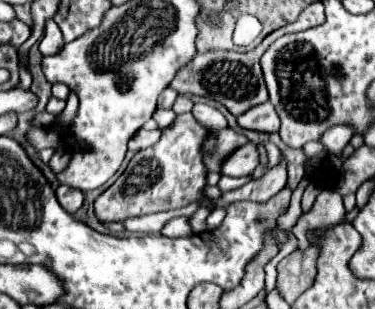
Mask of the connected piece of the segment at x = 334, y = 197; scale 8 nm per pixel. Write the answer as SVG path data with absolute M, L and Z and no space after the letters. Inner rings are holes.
M324 187L322 193L318 195L312 211L304 213L298 223L292 227L294 237L298 239L298 251L304 251L310 247L308 243L308 233L316 227L322 225L332 225L340 223L344 219L344 205L342 205L342 195L338 193L336 187Z

